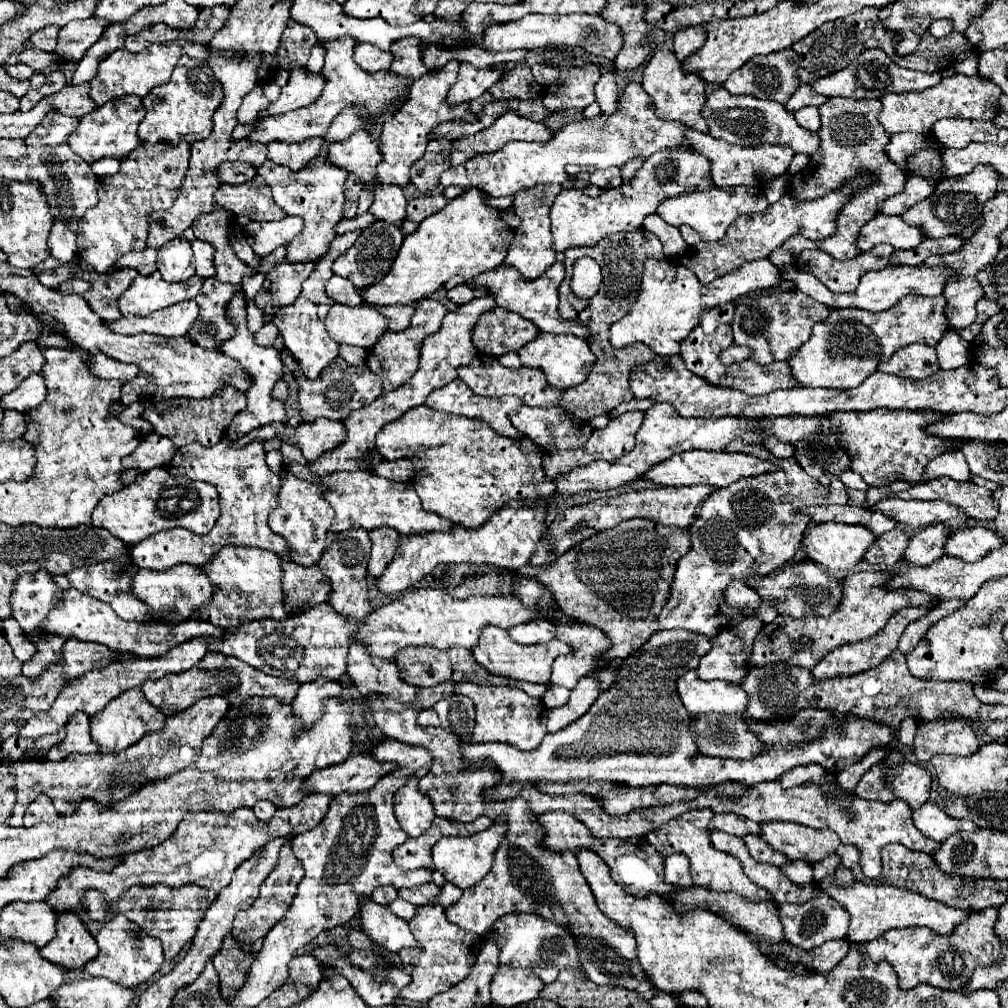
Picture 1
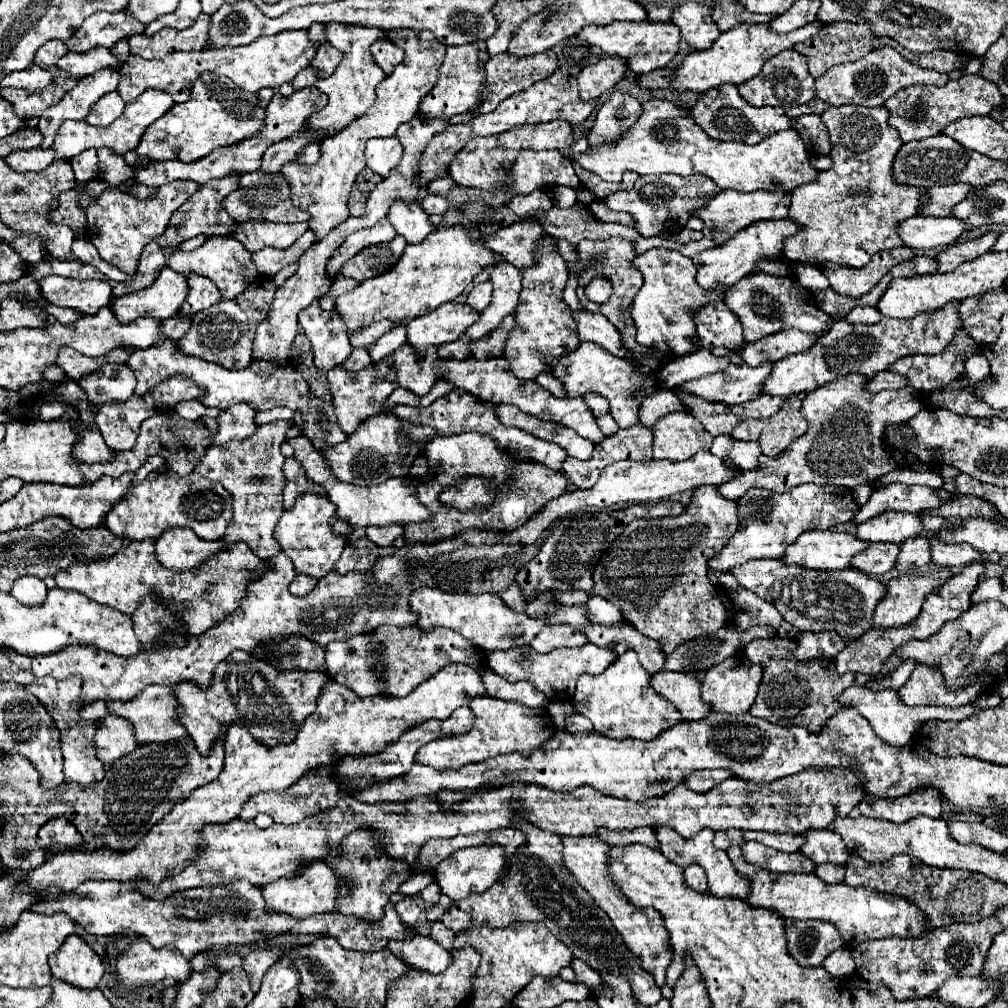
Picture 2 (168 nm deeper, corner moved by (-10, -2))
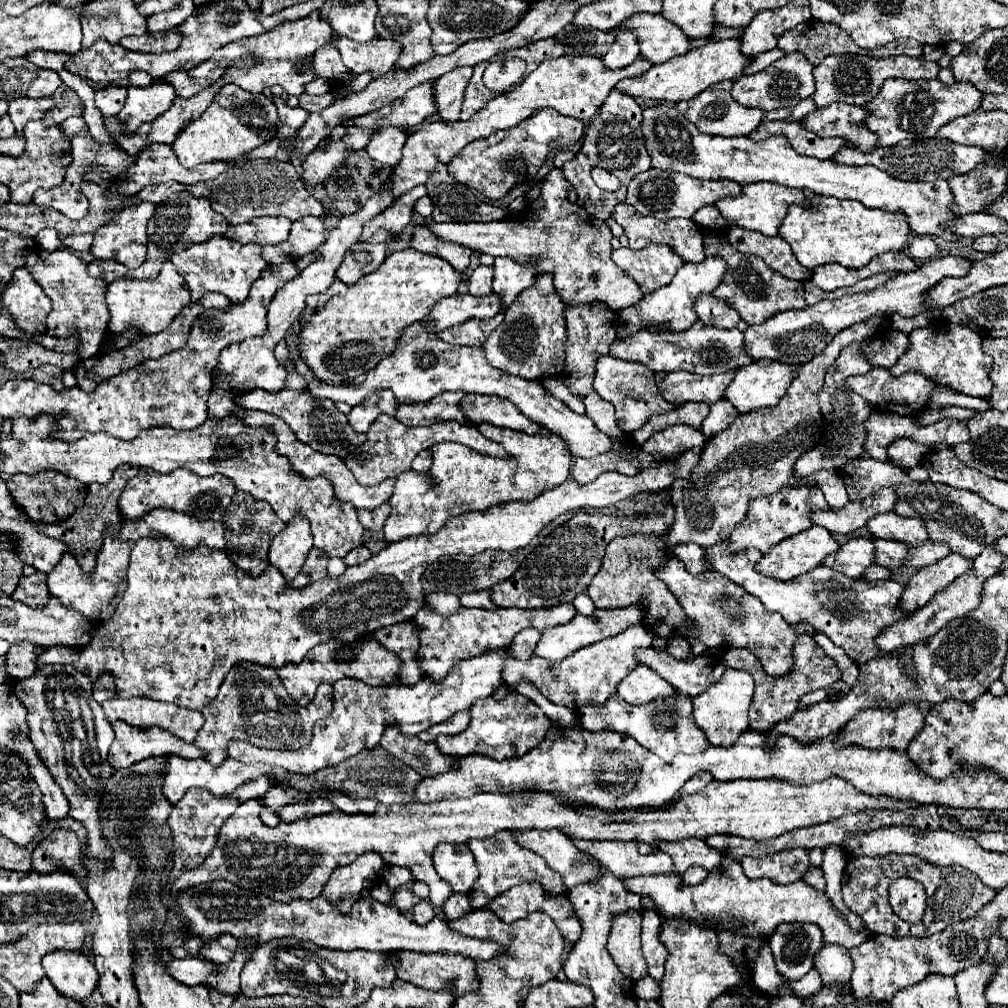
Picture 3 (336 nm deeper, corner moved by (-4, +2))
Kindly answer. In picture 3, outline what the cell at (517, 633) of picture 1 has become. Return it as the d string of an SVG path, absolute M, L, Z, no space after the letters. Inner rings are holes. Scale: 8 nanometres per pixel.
M633 605L625 607L625 609L611 609L611 611L609 609L595 609L593 615L589 615L589 617L577 613L569 623L545 629L541 633L541 639L539 639L537 647L535 647L535 655L543 657L543 659L549 659L549 661L561 661L561 659L573 655L581 647L587 647L587 645L593 645L601 639L623 633L631 625L643 625L643 613Z

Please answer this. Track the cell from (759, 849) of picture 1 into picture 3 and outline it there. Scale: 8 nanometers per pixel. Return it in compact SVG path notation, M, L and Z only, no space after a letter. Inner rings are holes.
M805 849L797 851L781 851L777 855L761 857L761 859L743 859L741 861L743 873L749 879L759 879L767 877L775 883L795 883L803 879L807 867L809 867L809 855Z

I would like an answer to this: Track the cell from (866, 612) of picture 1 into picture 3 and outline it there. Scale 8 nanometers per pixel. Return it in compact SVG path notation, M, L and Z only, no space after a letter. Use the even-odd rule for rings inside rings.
M949 553L939 563L919 569L907 583L905 595L901 599L901 607L913 613L915 609L927 605L935 597L935 593L943 591L947 585L951 585L959 575L967 573L971 567L973 567L971 559L965 559L957 553Z

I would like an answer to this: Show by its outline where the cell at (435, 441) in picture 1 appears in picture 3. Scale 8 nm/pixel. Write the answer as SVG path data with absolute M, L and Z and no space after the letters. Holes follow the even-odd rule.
M449 391L445 395L437 395L429 403L409 403L409 405L399 405L397 409L397 419L405 425L433 425L437 421L459 421L459 423L469 423L459 409L459 403L465 393Z

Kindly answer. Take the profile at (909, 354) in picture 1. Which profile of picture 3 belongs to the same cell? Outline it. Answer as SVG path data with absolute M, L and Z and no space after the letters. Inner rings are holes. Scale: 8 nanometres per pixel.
M945 321L923 327L923 329L915 329L909 335L909 349L905 351L905 355L901 355L897 365L893 365L889 371L895 377L909 371L923 373L939 385L951 387L965 395L983 397L983 395L989 395L993 389L993 381L989 379L989 373L993 369L993 359L983 353L981 343L983 343L981 335L977 335L973 329L951 325Z

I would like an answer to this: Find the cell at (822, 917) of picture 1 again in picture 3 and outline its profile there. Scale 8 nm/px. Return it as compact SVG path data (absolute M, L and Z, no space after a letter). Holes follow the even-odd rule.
M785 923L769 937L777 971L789 981L801 979L813 967L813 955L823 947L821 929L811 923Z

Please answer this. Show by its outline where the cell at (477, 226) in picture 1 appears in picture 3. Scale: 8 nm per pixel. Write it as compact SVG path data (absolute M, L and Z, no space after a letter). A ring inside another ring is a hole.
M413 249L387 255L377 271L365 275L343 297L333 297L325 307L317 309L299 333L299 357L313 375L327 383L349 383L395 351L395 341L403 329L421 321L433 305L457 293L461 275L435 255L425 255Z

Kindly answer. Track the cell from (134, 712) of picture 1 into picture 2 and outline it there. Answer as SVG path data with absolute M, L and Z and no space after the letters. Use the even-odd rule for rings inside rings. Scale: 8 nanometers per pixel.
M151 685L145 687L135 699L127 701L127 703L107 703L107 709L127 721L131 721L135 727L135 739L137 743L153 743L153 741L175 741L179 737L183 737L187 731L185 727L177 721L175 715L175 697L171 693L169 687L163 685Z

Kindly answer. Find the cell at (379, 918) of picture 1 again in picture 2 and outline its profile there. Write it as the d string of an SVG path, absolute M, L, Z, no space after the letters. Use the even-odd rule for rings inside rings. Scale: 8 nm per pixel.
M415 933L409 939L389 939L387 947L415 969L443 973L451 963L451 953L435 945L433 939Z

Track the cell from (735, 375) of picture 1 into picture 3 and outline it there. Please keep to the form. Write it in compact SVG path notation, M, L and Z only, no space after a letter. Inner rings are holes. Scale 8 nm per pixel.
M671 371L671 373L657 373L655 381L665 401L669 403L687 403L687 401L703 401L715 403L725 393L725 387L733 379L733 371L701 377L689 371Z

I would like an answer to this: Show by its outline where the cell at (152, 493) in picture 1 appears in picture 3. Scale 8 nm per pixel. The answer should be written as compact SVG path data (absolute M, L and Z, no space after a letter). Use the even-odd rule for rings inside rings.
M139 467L139 475L127 481L127 487L119 499L119 511L129 521L141 519L145 513L149 513L155 507L181 511L181 513L197 517L199 521L207 521L207 519L221 521L225 509L231 505L235 491L237 491L235 483L227 479L225 475L199 477L187 469L175 469L173 473L161 475L149 467Z

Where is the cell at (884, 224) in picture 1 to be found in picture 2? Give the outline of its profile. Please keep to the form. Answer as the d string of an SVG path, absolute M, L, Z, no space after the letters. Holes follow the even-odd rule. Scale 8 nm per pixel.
M909 217L897 225L897 235L911 249L933 249L949 245L969 231L967 225L955 217Z

